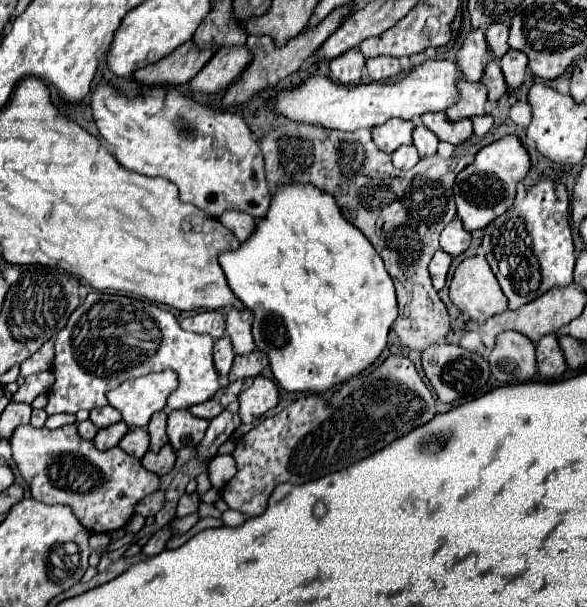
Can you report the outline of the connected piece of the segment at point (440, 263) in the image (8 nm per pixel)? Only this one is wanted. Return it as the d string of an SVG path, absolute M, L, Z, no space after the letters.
M443 250L435 252L435 256L429 264L429 274L431 274L435 290L441 290L445 286L445 278L447 278L447 270L449 270L451 262L453 262L453 258L447 252L443 252Z

